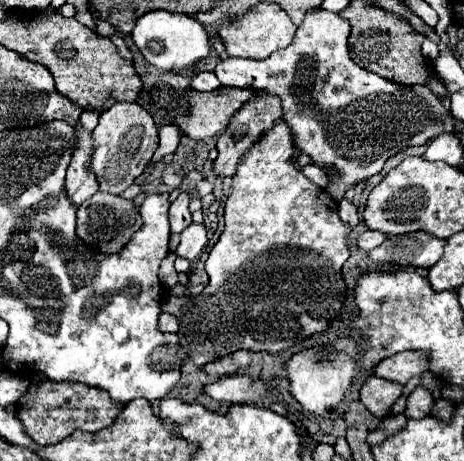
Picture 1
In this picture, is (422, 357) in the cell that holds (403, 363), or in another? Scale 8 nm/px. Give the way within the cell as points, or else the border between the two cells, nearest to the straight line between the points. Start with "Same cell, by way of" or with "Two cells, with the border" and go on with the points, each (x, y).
Same cell, by way of (409, 366)

